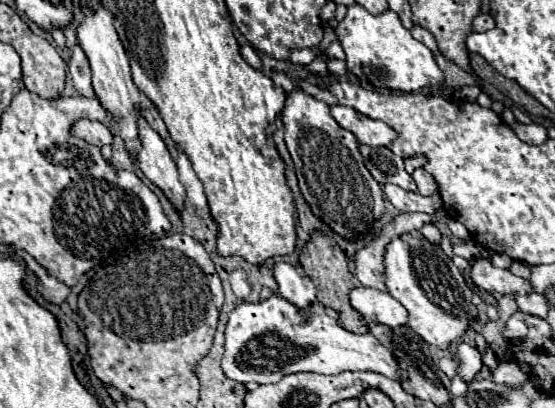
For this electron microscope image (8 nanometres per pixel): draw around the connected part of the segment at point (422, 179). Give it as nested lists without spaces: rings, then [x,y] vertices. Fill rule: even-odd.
[[[422,167],[420,169],[414,169],[412,177],[414,177],[416,185],[418,185],[420,195],[434,195],[434,193],[438,193],[438,187],[434,183],[434,177],[428,171],[424,171]]]

